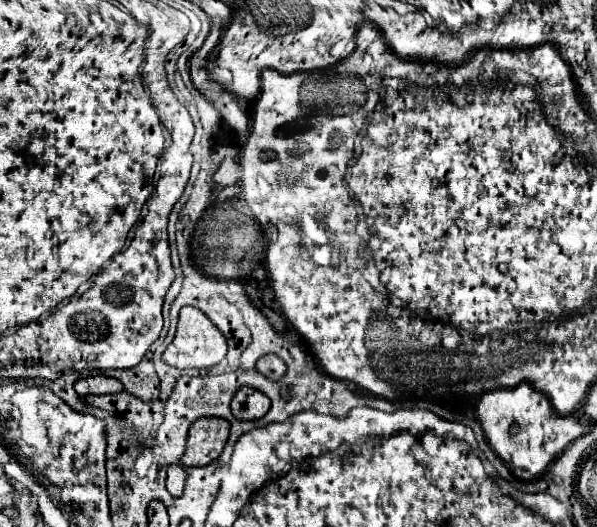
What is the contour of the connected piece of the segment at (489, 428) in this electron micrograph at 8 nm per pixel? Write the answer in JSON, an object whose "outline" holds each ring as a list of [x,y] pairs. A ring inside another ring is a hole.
{"outline":[[[520,383],[514,389],[486,391],[478,403],[478,419],[490,447],[498,453],[506,467],[524,481],[532,481],[544,475],[550,463],[556,459],[558,451],[564,451],[564,447],[556,445],[558,431],[552,429],[550,417],[544,429],[542,393],[534,391],[534,387],[528,383]]]}

